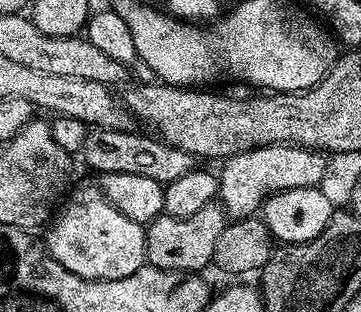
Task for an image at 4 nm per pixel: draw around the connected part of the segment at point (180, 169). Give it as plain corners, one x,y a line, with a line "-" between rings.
93,127
84,139
82,157
96,174
138,174
142,178
154,178
154,182
165,186
190,174
197,167
197,157
186,150
173,144
165,144
155,135
132,131

